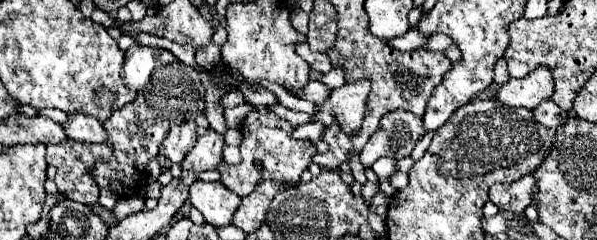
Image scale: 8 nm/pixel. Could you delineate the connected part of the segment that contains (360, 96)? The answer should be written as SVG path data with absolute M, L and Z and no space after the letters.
M355 80L351 84L343 84L335 88L331 96L319 106L315 112L315 120L325 126L333 122L341 126L345 134L355 134L365 118L365 106L369 100L369 80Z

